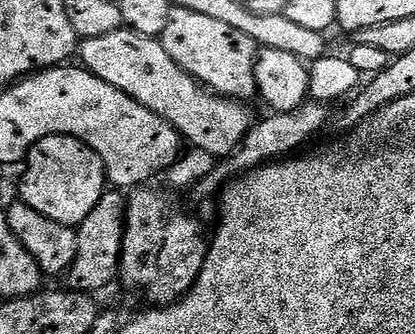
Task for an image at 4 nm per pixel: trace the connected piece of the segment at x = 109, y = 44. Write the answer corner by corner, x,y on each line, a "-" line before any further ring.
127,29
106,33
106,37
90,37
78,47
78,59
102,81
122,89
138,105
146,105
150,113
158,113
177,133
181,140
206,153
223,157
234,153
250,133
254,116
247,102
215,95
213,91
196,82
166,53
159,39
151,39

